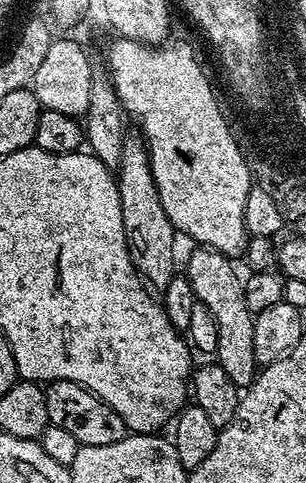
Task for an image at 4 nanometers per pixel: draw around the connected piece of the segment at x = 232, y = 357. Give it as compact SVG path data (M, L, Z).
M200 246L187 259L187 283L191 286L194 298L213 313L213 321L217 321L217 361L225 373L229 373L229 381L240 389L246 389L255 381L257 364L253 349L253 325L255 315L247 307L245 283L239 280L235 267L228 256L209 247Z

